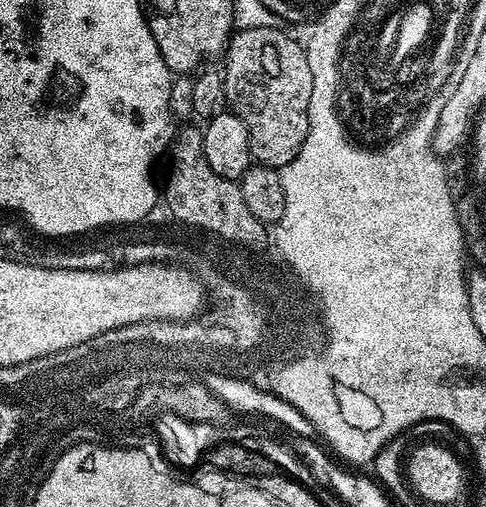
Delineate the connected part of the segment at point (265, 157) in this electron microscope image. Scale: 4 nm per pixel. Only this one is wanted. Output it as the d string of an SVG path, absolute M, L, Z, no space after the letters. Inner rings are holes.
M247 27L244 31L236 30L233 38L225 52L225 60L227 59L227 67L222 68L223 73L223 97L226 106L237 117L241 117L241 121L245 121L247 132L249 133L249 145L251 146L251 157L256 164L265 167L274 167L282 169L285 165L289 165L289 161L293 161L293 157L297 157L297 153L301 149L301 145L305 145L305 137L309 133L309 107L311 106L311 94L313 93L313 73L309 69L309 57L307 56L306 46L302 42L299 43L295 39L290 39L283 31L274 31L271 27Z

